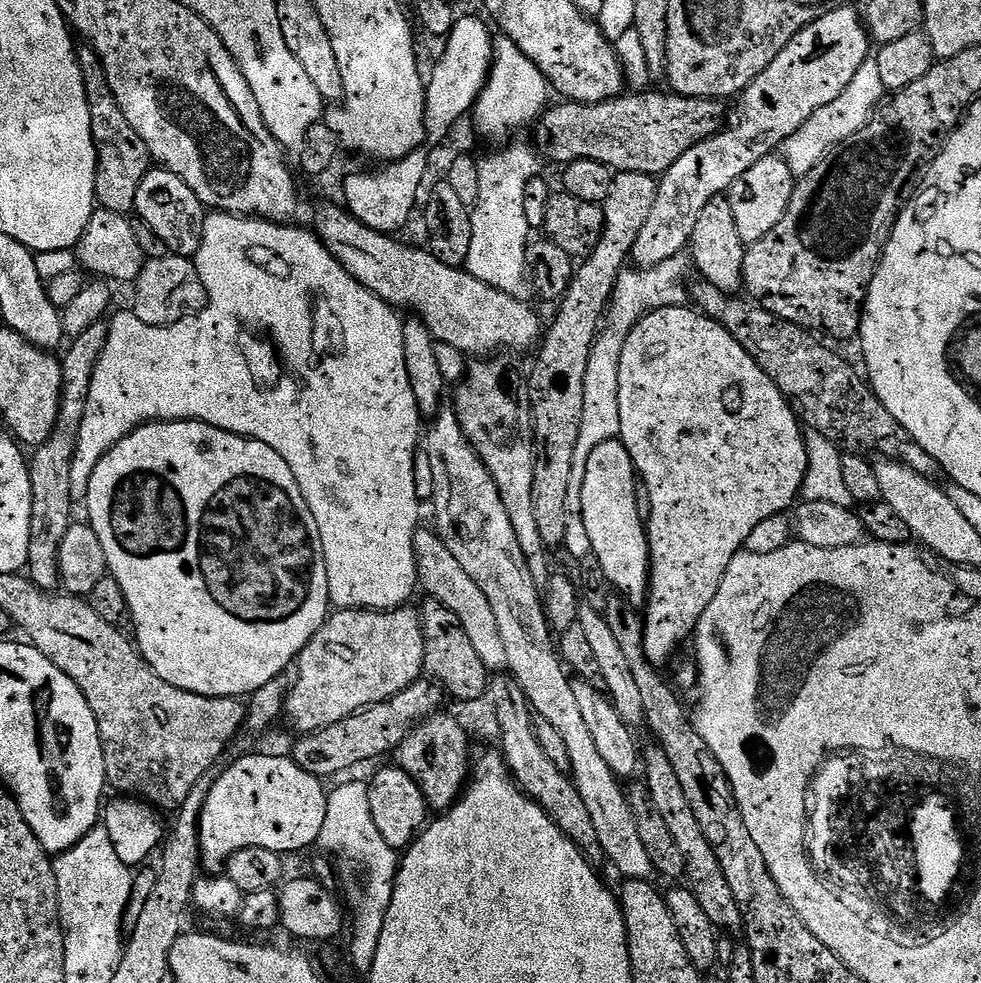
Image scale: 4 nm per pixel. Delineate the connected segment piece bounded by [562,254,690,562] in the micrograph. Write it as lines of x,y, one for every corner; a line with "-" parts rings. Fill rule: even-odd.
679,254
652,268
632,266
620,273
616,279
616,289
612,292
612,303
608,305
606,323
592,345
590,362
586,366
586,386
584,387
584,405
582,406
582,430
578,430
578,447
574,449
574,466
570,470
570,498
568,499
568,517
566,518
566,538
562,545
573,556
573,561
592,555
590,537
582,522
582,482
586,478
586,462
594,454
594,446
602,442
615,440
620,434
618,418
618,362
622,358
622,346
630,330
646,313
658,308
684,306
689,303
690,292
684,288
683,280
690,272
690,260
687,255

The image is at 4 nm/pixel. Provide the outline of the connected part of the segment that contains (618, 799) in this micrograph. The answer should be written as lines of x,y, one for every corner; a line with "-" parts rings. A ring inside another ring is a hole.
437,411
431,417
429,424
432,425
429,428
427,425
422,440
422,452
428,455
428,472
432,475
432,492
436,495
435,531
440,533
440,540
446,542
446,550
454,554
462,570
466,570
466,574
478,582
482,594
486,594
486,602
490,602
502,634
510,675
522,686
522,694
526,694
533,713
551,722
562,737
566,754
570,754
570,775
578,794
582,794
582,802
586,802
586,810
590,810
603,859
608,859
624,880
652,880
654,869
650,854
646,854
646,846
642,846
625,789
600,757
590,729
582,719
570,673
560,658
553,629
548,627
541,589
537,588
526,566
526,554
522,554
522,546
518,546
510,514
506,514
506,506
502,506
502,494
498,494
490,470
486,470
482,458
466,438
455,411
444,411

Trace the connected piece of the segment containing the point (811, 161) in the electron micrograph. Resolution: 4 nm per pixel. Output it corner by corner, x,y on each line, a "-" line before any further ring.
870,58
862,62
862,66
858,66
858,74
854,74
854,78
850,78
850,82
844,85
842,94
838,94
830,106
814,110
814,114
810,114
810,118
806,118
806,122
802,122
802,126
798,126
798,130
794,130
794,134
784,140
782,155
793,176
799,177
813,170
835,144
840,144
865,128
872,118
872,111
885,95
886,89
882,86
876,59

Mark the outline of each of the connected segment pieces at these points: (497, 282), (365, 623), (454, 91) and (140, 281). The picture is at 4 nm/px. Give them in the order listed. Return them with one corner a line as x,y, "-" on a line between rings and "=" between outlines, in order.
531,143
528,144
512,144
479,161
478,202
471,209
472,237
466,265
466,270
474,278
523,301
529,299
528,292
530,293
530,227
523,203
526,184
541,171
540,162
542,163
537,149
=
415,607
333,611
295,661
292,689
284,701
286,720
288,716
300,734
334,726
334,722
406,690
421,679
423,670
424,631
=
461,15
445,39
446,48
428,76
424,95
425,144
432,148
447,141
454,124
475,107
484,89
495,55
494,36
485,24
474,16
=
169,254
153,260
145,259
144,268
134,281
134,288
136,301
130,304
131,311
142,322
159,328
196,315
208,303
206,286
202,286
196,265
187,256

